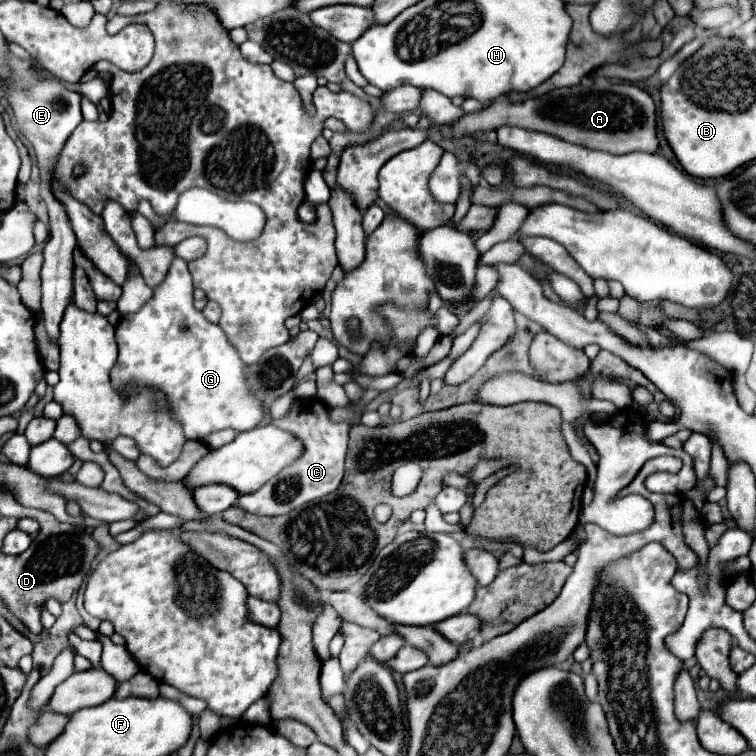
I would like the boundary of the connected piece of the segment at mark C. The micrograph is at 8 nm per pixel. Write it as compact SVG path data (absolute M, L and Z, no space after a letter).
M317 398L295 400L291 410L283 418L273 420L271 424L297 436L297 440L301 440L303 448L307 448L307 450L293 464L283 468L273 480L263 484L257 492L239 496L237 504L251 514L279 516L279 514L289 514L291 510L295 510L311 500L317 500L325 494L335 492L343 478L343 464L345 464L351 426L347 422L333 422L331 408Z

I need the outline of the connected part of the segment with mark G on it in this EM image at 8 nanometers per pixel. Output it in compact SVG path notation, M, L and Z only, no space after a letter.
M175 258L169 266L165 280L153 288L151 300L137 312L125 316L117 330L115 338L119 344L119 358L111 372L111 380L115 388L123 388L125 384L135 382L137 386L155 386L161 388L169 396L169 404L183 424L183 432L189 440L203 440L207 434L223 428L233 428L235 432L255 428L263 418L263 404L245 388L241 358L237 350L229 344L225 332L219 326L205 320L205 316L193 306L193 282L187 270L187 262Z

